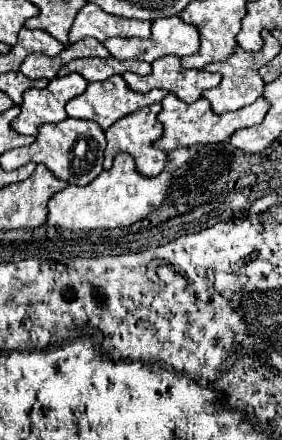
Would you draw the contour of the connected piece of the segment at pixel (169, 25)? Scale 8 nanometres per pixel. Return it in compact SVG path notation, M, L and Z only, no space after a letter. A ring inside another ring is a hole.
M179 17L155 19L149 39L107 39L103 41L107 51L115 59L139 59L153 63L165 55L193 55L199 51L199 31L193 25L183 23Z

